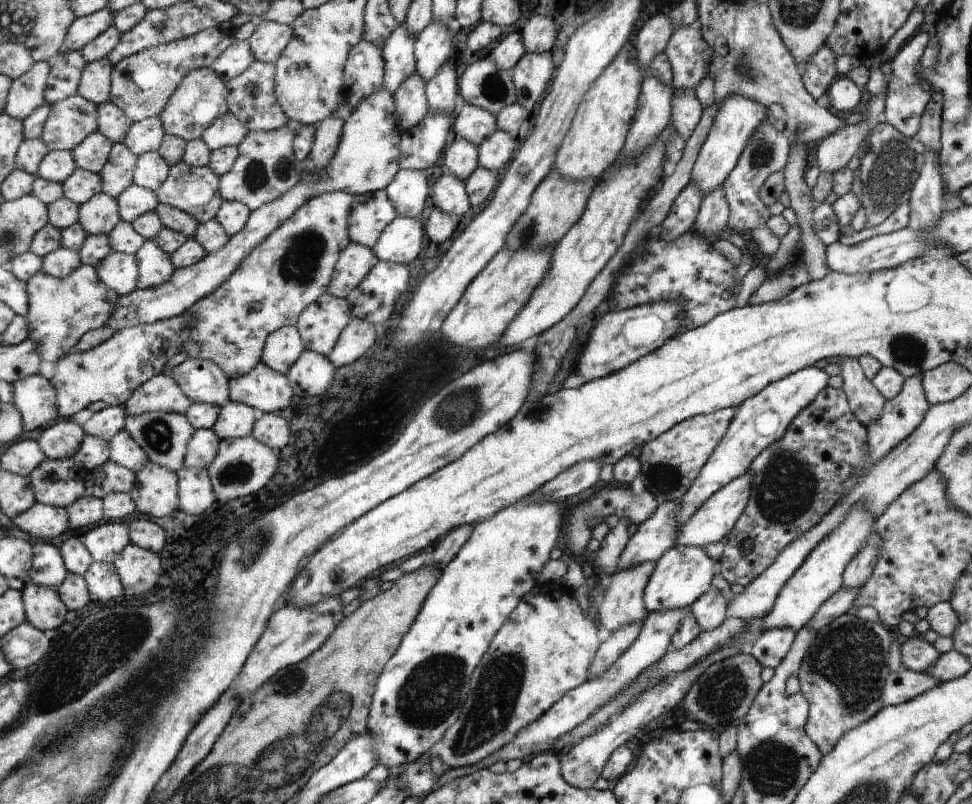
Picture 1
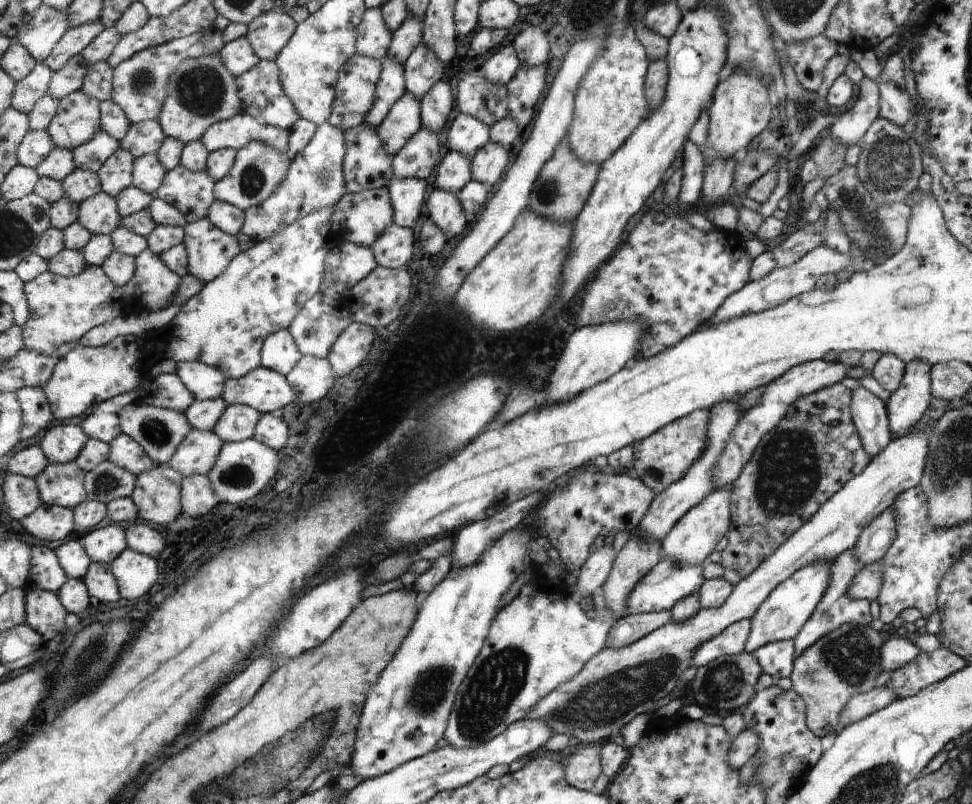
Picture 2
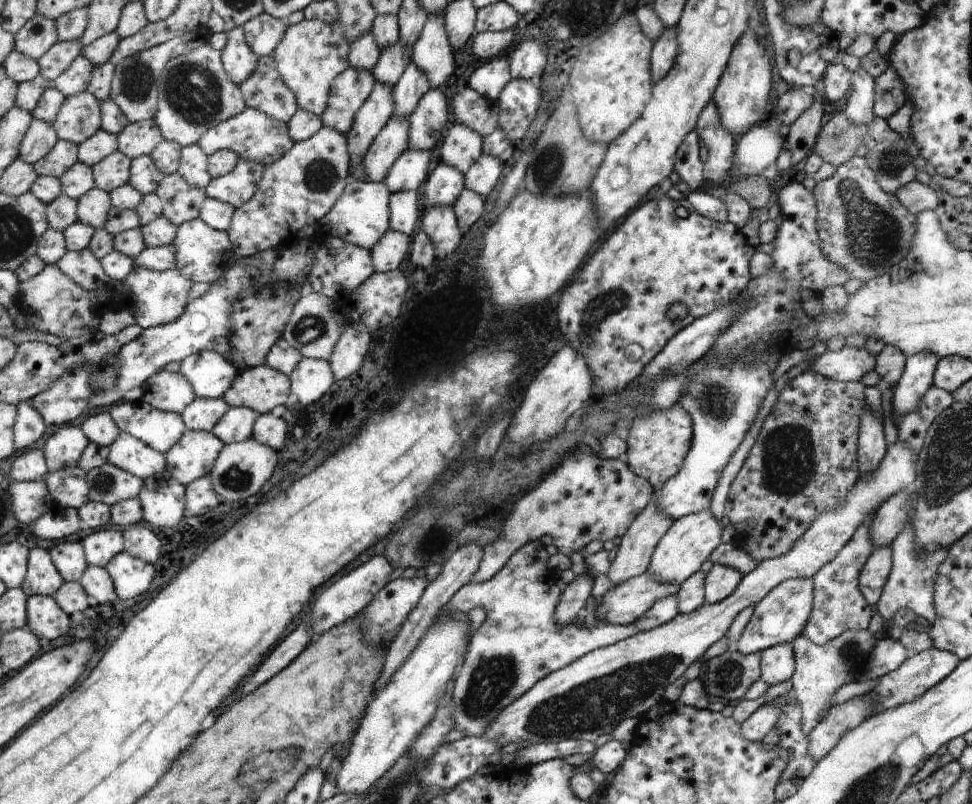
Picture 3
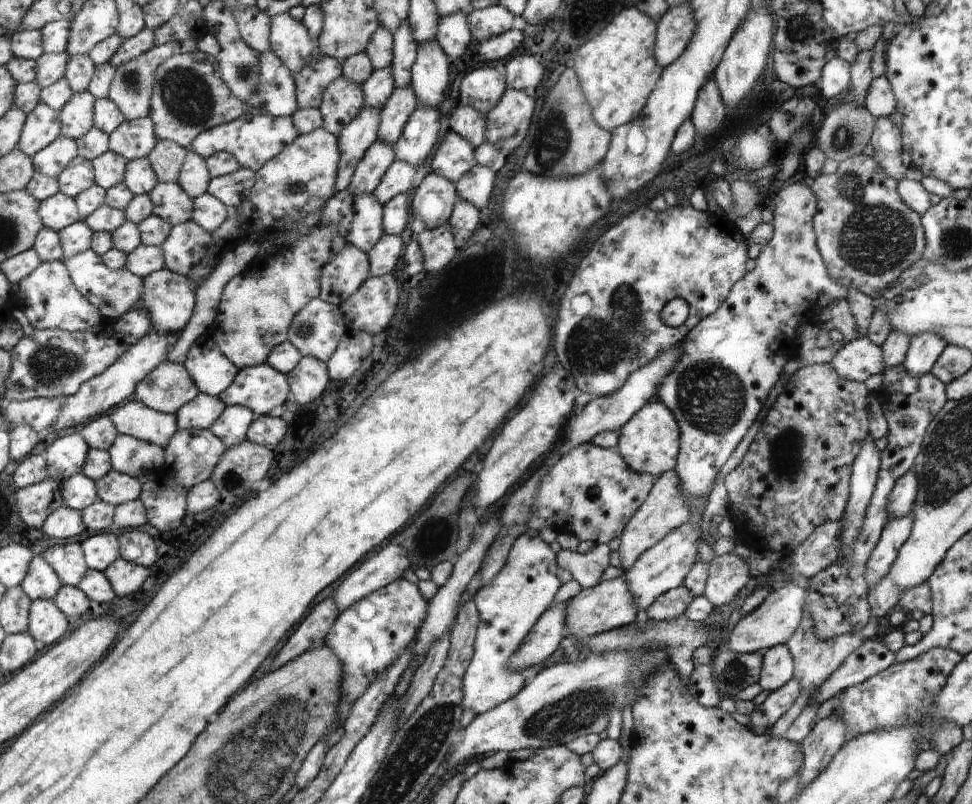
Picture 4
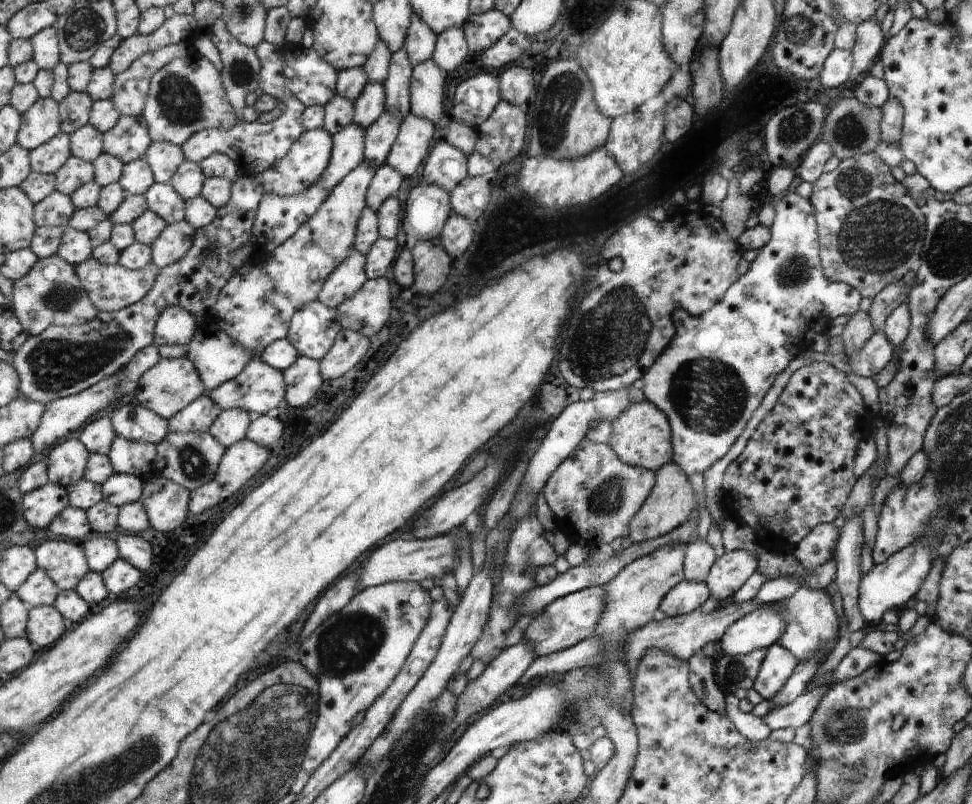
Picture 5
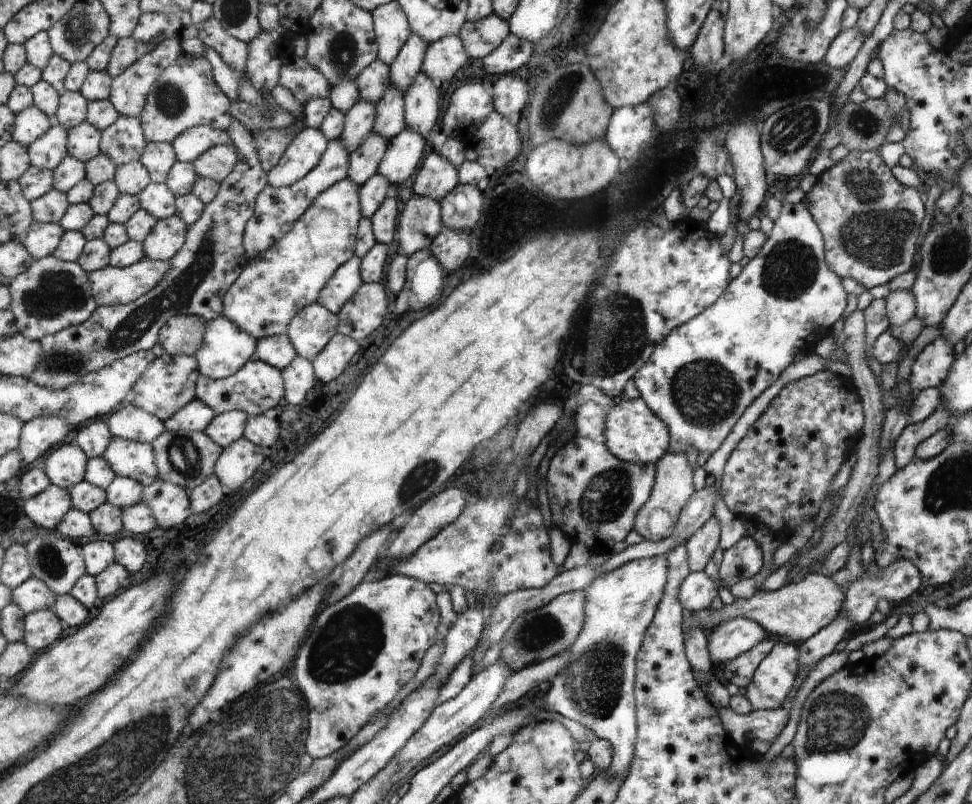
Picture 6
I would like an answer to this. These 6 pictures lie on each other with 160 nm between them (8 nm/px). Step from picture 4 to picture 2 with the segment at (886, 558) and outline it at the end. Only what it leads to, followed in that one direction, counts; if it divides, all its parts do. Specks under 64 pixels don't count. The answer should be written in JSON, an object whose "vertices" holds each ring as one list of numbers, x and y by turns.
{"vertices":[[881,560,872,562,854,576,848,586,848,596,852,600,868,600,873,606,880,597,882,586,884,585,885,567]]}

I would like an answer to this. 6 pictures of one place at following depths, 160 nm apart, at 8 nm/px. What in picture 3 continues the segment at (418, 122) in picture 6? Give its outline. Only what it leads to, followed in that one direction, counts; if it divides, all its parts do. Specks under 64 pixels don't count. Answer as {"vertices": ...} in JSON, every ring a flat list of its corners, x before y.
{"vertices":[[429,14,421,37,412,46,411,62,426,72,432,88,446,84,454,72,454,56,445,26,445,14]]}

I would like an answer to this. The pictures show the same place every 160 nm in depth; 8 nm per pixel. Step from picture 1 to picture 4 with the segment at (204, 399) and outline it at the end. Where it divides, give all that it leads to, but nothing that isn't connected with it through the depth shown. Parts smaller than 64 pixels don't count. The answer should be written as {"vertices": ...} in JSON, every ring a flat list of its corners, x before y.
{"vertices":[[212,332,194,344,185,366,193,375,201,393,216,397,225,394,240,374,240,368,222,352]]}

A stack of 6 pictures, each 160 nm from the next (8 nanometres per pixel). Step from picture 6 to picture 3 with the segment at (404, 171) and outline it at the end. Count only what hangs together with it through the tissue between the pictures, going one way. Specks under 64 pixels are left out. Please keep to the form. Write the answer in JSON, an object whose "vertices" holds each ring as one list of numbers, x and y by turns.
{"vertices":[[440,89,426,92,409,118,409,148,432,152,432,148,440,143,442,128,448,122,448,102]]}

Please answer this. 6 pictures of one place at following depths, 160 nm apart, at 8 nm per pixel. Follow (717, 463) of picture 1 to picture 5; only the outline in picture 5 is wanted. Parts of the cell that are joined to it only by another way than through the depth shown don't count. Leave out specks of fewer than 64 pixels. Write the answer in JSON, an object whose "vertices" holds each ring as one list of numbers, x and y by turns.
{"vertices":[[875,330,874,335,862,346,862,350,854,356,846,358,850,370,857,376,872,377,881,372,890,362,893,356,893,347,886,340,883,330]]}

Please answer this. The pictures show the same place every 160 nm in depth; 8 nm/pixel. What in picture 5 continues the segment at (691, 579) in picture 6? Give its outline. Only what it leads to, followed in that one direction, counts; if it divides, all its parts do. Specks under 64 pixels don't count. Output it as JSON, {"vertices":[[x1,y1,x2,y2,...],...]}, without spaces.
{"vertices":[[682,581,661,603,659,615,676,617,697,611,710,596,705,582]]}

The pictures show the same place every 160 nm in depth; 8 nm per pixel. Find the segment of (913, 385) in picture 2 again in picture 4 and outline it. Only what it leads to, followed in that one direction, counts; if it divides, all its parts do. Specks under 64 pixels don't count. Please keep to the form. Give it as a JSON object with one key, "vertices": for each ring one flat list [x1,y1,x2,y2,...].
{"vertices":[[918,334,912,337,903,362,906,372,916,378,931,373,946,346,946,340,938,334]]}

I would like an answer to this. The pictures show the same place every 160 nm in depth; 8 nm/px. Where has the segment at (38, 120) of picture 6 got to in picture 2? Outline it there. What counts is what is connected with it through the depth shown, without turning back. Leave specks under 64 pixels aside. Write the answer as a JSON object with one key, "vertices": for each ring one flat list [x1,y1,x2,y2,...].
{"vertices":[[38,130,31,132,26,136,25,142,22,142,19,150,20,164,34,169,52,154,57,148,49,130]]}

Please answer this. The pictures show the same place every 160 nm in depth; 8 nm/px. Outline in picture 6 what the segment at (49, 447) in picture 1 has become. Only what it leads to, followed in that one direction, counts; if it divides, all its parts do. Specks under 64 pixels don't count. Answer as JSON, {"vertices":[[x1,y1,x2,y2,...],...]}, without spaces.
{"vertices":[[76,442,65,444,56,449,46,462,46,470,54,485,72,491,73,488,87,480,87,469,89,468,89,456,86,451]]}

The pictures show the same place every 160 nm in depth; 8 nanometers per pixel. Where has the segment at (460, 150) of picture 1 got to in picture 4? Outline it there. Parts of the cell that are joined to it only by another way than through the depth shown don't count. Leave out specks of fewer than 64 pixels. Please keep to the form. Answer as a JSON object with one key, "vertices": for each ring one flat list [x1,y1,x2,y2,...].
{"vertices":[[436,172,424,176,418,190,412,193,414,215,430,229,446,225,460,200,457,184]]}

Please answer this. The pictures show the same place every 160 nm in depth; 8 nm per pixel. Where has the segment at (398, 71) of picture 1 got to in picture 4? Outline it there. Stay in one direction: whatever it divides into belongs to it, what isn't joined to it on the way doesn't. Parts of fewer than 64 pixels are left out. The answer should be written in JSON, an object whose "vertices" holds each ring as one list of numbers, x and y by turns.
{"vertices":[[364,106,338,136,341,160,337,176,337,192,350,186,356,166,366,154,366,150,376,143,380,112,381,110,378,108]]}

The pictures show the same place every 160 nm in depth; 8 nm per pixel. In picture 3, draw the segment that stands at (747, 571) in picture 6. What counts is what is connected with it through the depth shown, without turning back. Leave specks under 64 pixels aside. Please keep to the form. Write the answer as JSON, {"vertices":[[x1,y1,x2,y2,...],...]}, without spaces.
{"vertices":[[714,564,705,576,705,605,716,604,730,596,738,588,742,576,739,570]]}

